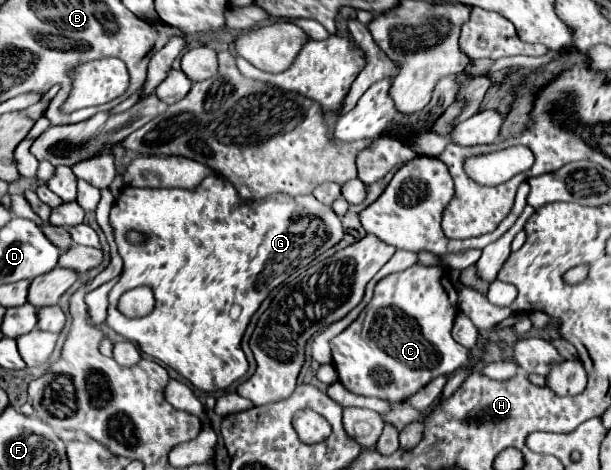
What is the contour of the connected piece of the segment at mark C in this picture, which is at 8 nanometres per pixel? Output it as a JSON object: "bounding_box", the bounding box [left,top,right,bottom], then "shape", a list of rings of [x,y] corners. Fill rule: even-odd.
{"bounding_box":[332,264,470,430],"shape":[[[414,264],[402,272],[394,272],[386,278],[382,278],[376,288],[370,304],[364,308],[364,312],[344,330],[340,332],[332,342],[332,362],[338,372],[340,382],[346,390],[360,394],[360,396],[376,396],[386,398],[392,402],[392,412],[384,414],[384,422],[392,422],[398,430],[402,430],[408,422],[420,420],[420,412],[404,404],[402,400],[414,392],[418,392],[422,386],[426,386],[430,380],[438,376],[454,374],[458,368],[462,368],[470,356],[468,348],[460,346],[452,338],[452,326],[454,316],[458,314],[456,304],[456,286],[452,284],[448,270],[440,266],[422,266]],[[374,344],[382,350],[382,354],[374,354]]]}

